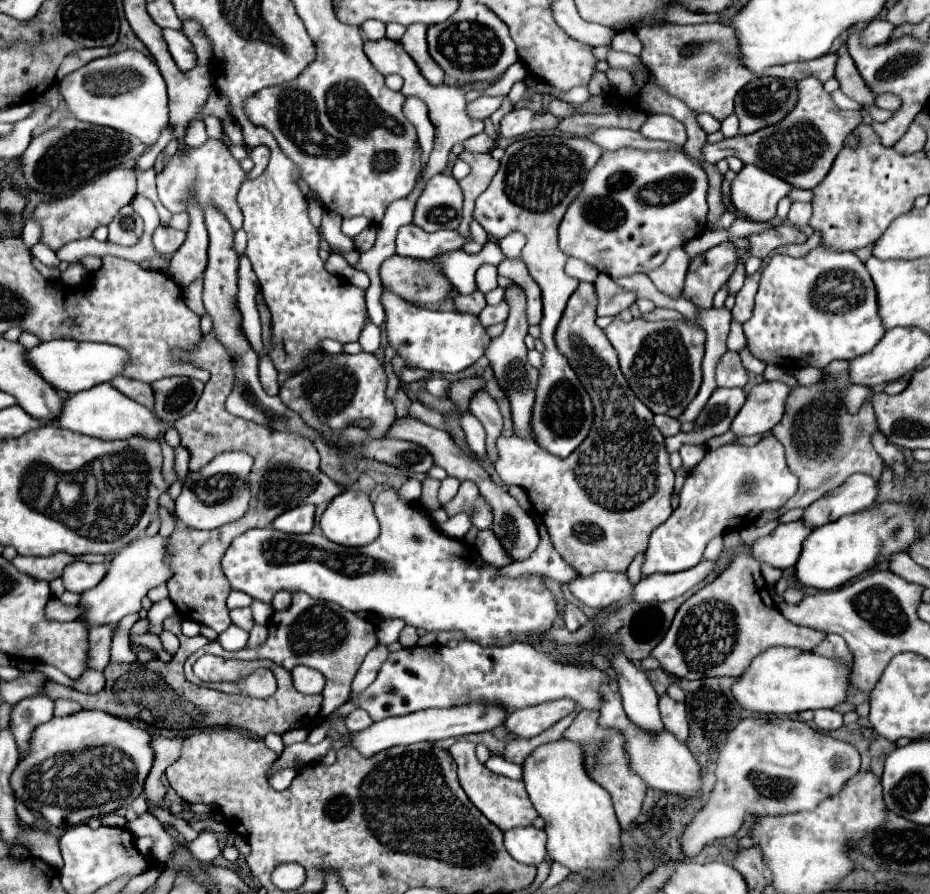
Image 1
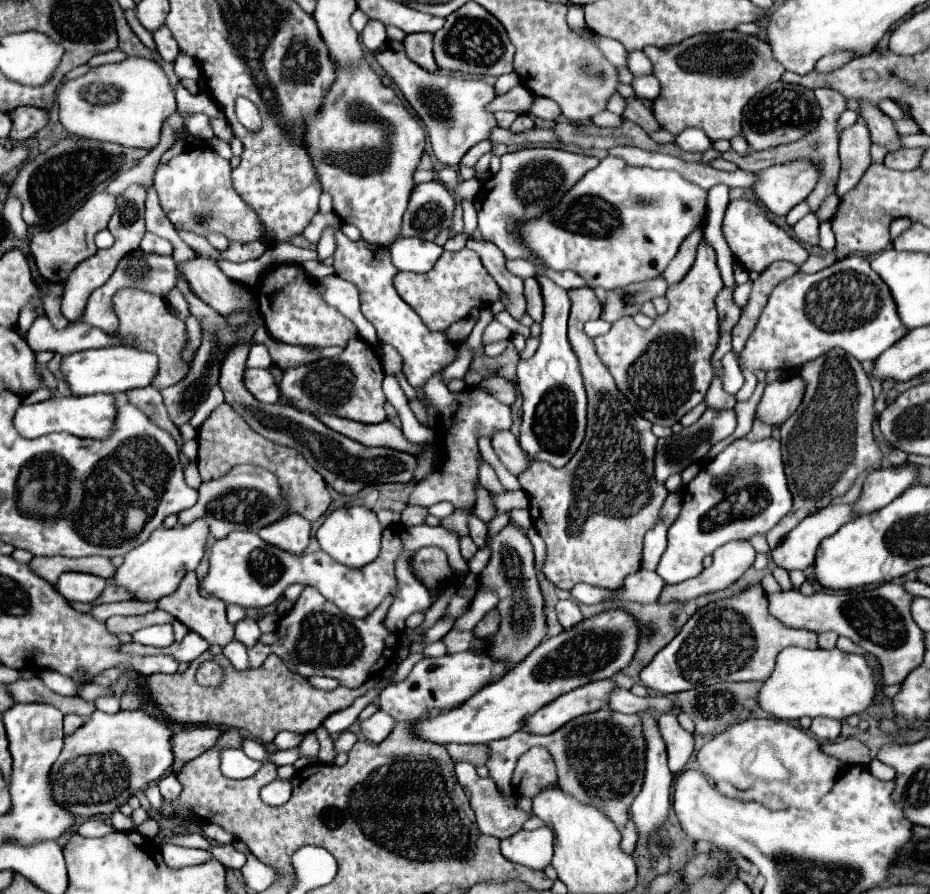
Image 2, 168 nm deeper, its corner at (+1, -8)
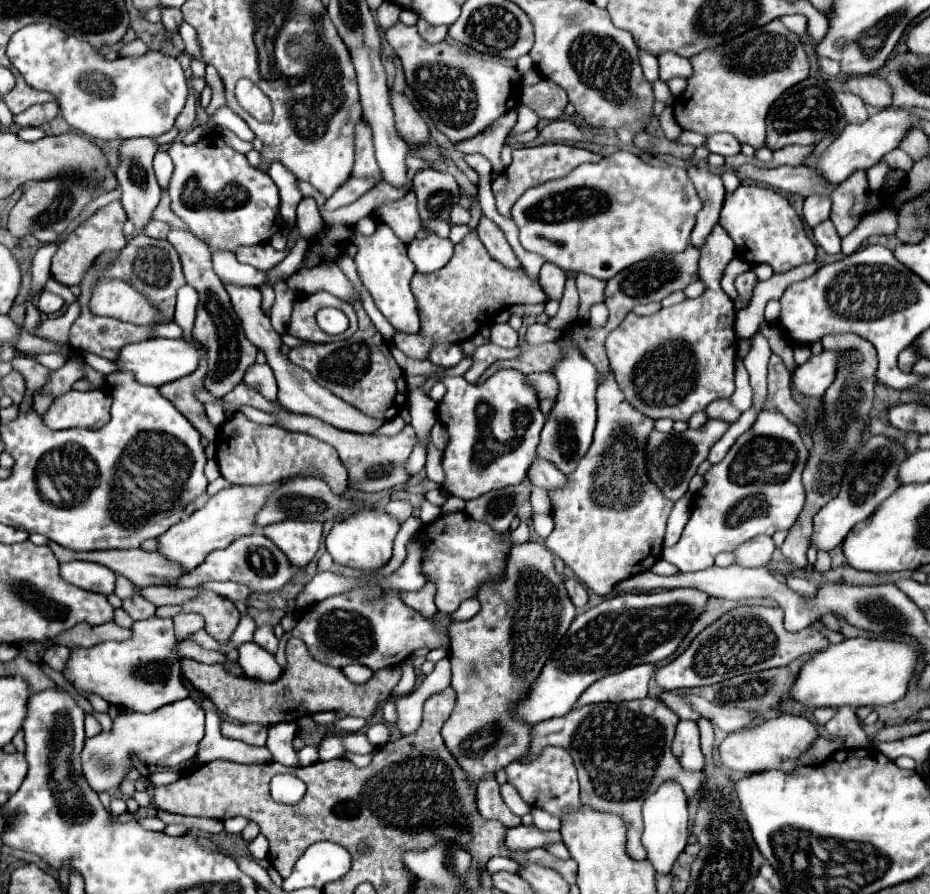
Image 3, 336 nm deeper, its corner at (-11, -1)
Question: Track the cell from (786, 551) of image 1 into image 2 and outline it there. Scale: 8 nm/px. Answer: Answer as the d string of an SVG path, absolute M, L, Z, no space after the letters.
M827 506L805 520L801 520L777 548L773 548L771 560L775 566L791 572L805 570L815 562L815 550L819 542L839 530L845 522L851 520L851 506Z

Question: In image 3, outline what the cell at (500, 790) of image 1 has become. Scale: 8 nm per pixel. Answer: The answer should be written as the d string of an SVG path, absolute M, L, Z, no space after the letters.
M485 777L479 783L477 789L477 807L483 819L491 821L501 821L505 827L513 827L513 825L521 825L521 817L513 815L509 811L509 807L503 803L501 793L499 793L499 783L495 781L495 777Z

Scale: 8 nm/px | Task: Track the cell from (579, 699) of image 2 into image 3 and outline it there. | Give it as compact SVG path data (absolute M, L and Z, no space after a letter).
M635 665L621 673L603 677L595 681L583 695L579 697L575 707L583 707L589 703L605 703L605 701L631 701L647 697L647 683L655 675L657 665Z

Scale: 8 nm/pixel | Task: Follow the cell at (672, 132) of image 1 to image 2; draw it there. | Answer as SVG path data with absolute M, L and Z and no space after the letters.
M685 128L675 136L675 144L685 152L705 152L707 148L711 148L711 140L701 128Z

